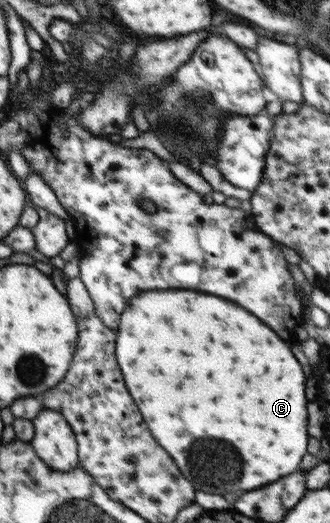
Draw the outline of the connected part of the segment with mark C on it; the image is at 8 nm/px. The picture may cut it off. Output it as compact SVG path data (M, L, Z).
M150 290L129 300L122 311L122 320L117 328L116 358L120 364L120 370L124 374L125 386L130 390L134 402L138 404L143 419L150 429L152 436L158 444L166 450L177 464L180 472L194 486L195 490L202 490L208 494L224 494L220 488L236 492L236 490L256 490L270 482L276 482L292 472L296 472L298 464L306 456L306 444L308 444L308 400L306 400L306 386L304 386L304 372L300 362L294 358L290 346L278 338L266 324L262 324L258 318L254 318L248 310L236 306L234 302L228 302L224 298L212 296L212 294L200 294L192 290Z

